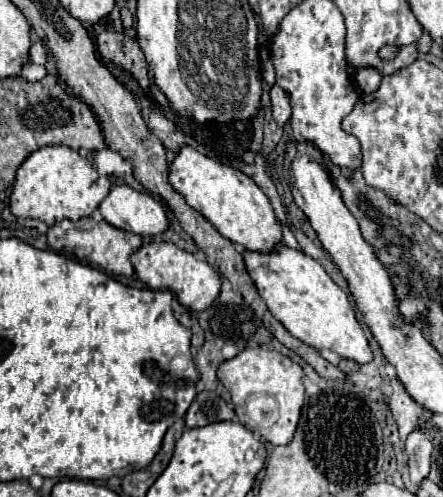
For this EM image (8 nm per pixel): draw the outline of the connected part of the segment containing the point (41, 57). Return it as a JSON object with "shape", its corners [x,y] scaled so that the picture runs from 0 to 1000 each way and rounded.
{"shape":[[[74,85],[74,93],[70,93],[70,121],[79,129],[106,129],[106,101],[102,101],[97,85]]]}

